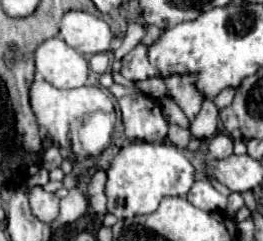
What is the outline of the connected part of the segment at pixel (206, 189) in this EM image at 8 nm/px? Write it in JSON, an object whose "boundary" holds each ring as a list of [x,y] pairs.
{"boundary":[[[203,178],[203,180],[195,180],[189,194],[187,194],[187,200],[201,208],[201,210],[207,210],[207,212],[215,212],[215,210],[225,210],[227,208],[227,198],[223,194],[219,194],[213,184]]]}

